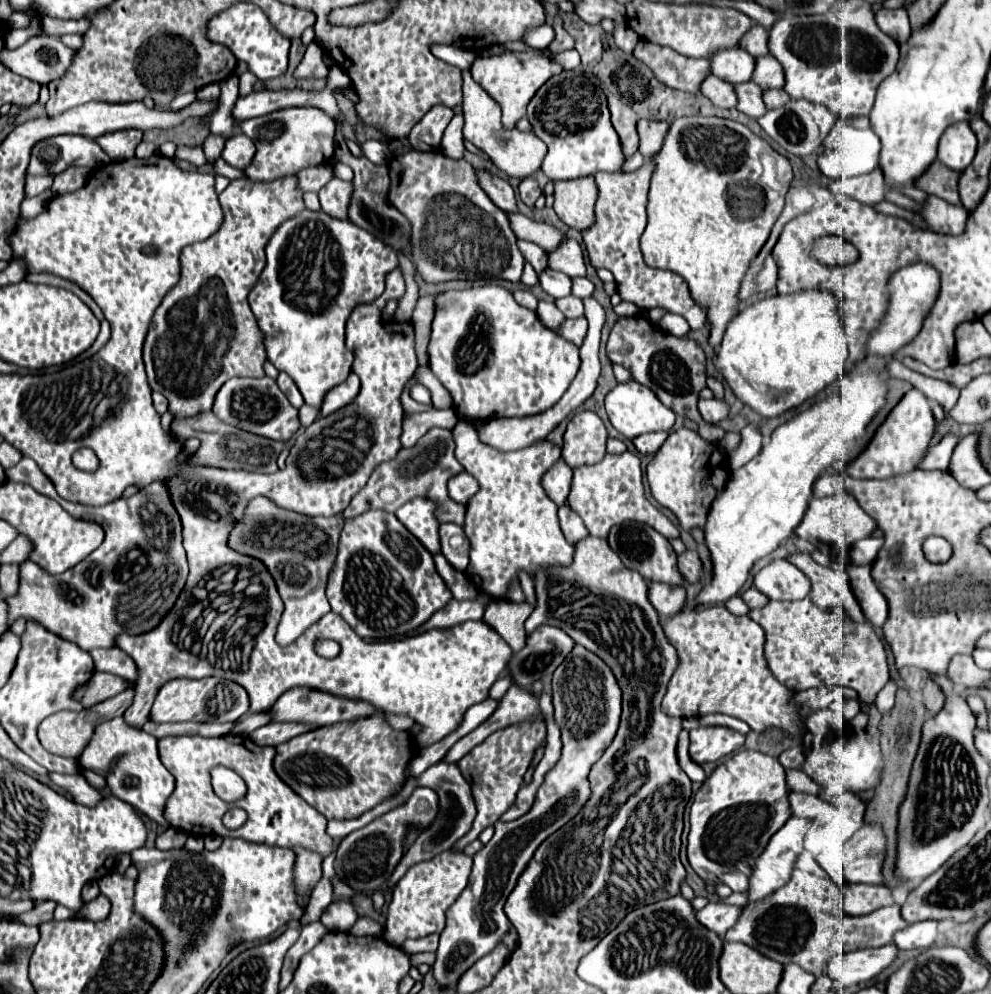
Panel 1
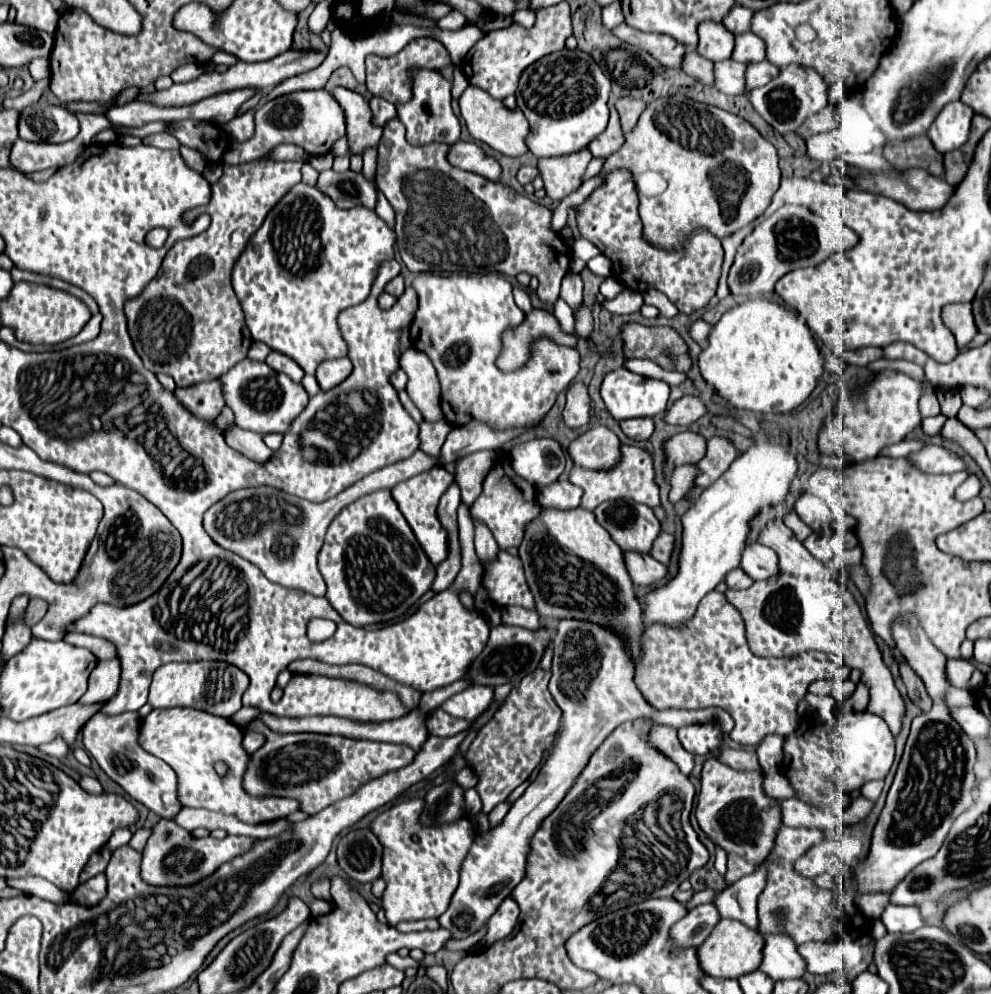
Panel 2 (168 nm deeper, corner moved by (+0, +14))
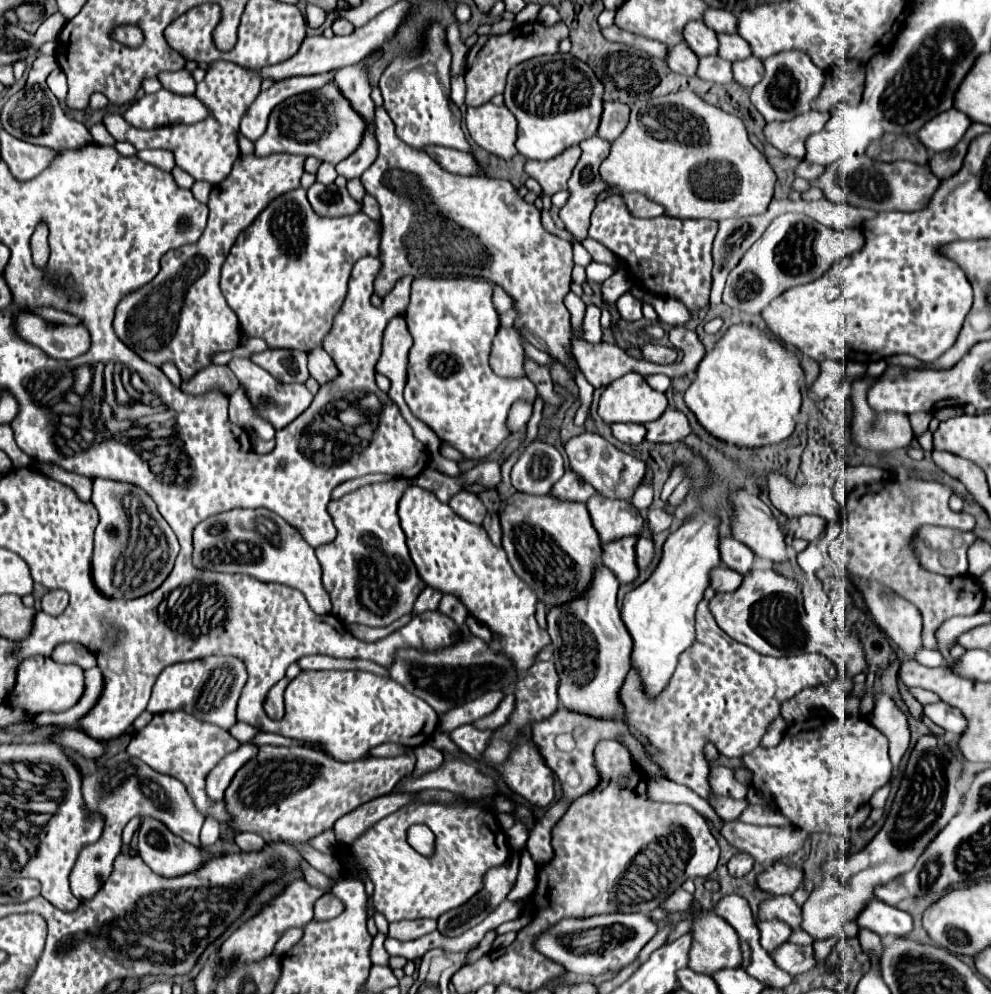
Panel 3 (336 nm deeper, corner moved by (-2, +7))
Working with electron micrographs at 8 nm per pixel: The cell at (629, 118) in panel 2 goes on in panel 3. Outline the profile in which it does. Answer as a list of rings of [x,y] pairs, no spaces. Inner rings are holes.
[[[605,102],[597,136],[603,140],[609,140],[609,142],[615,140],[625,130],[627,120],[629,120],[629,106],[627,104]]]

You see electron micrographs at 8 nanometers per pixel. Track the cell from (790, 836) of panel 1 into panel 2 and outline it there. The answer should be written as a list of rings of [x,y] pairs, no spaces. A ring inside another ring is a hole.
[[[765,861],[751,875],[745,875],[731,887],[725,887],[713,899],[721,917],[737,919],[745,923],[747,927],[757,929],[757,897],[761,895],[761,889],[765,887],[767,869],[769,869],[769,863]]]

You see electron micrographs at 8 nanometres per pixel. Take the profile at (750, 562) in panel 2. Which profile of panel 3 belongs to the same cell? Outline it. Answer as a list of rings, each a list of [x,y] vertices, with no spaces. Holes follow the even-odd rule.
[[[723,536],[719,542],[719,556],[727,568],[737,570],[739,574],[747,574],[753,568],[753,560],[755,560],[753,552],[745,544],[727,536]]]

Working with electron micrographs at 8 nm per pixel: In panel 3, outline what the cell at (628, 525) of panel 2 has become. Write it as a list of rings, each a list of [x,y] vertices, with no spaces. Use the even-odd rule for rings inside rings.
[[[595,494],[587,500],[587,510],[603,544],[623,536],[639,536],[641,532],[643,518],[631,502],[609,500]]]

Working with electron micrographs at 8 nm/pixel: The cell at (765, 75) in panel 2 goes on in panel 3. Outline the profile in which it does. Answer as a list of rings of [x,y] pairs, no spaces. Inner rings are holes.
[[[749,56],[747,60],[737,60],[733,62],[733,76],[741,86],[751,88],[761,80],[763,64],[761,60],[755,60],[755,56]]]

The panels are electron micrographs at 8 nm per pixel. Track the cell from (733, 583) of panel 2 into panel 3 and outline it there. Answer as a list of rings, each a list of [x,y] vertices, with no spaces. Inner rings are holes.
[[[721,564],[719,568],[711,570],[709,576],[709,586],[715,592],[733,592],[735,588],[739,588],[743,576],[739,576],[739,572],[731,572],[731,568],[727,568],[725,564]]]

